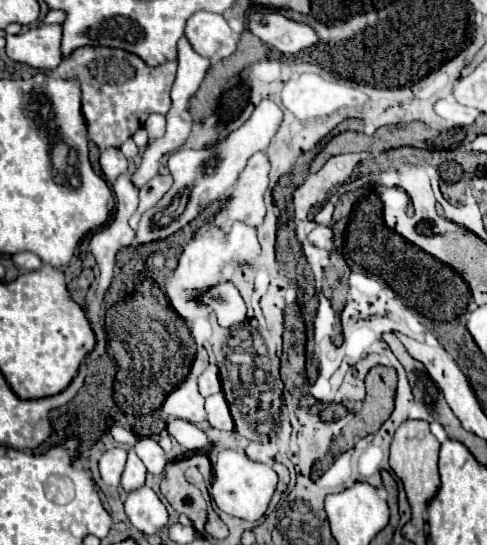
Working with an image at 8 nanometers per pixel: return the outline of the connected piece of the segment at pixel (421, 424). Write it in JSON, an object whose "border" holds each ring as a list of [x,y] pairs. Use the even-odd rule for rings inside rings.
{"border":[[[405,421],[395,431],[393,443],[391,443],[391,457],[389,465],[395,471],[395,475],[403,481],[407,501],[411,507],[411,523],[423,525],[425,509],[429,499],[439,489],[439,473],[437,473],[437,457],[439,455],[439,441],[429,433],[429,427],[425,421]]]}

